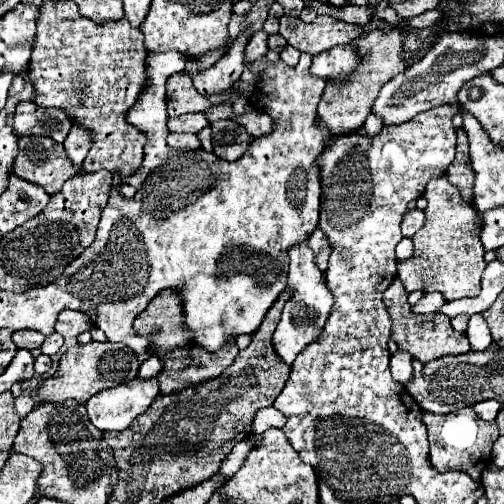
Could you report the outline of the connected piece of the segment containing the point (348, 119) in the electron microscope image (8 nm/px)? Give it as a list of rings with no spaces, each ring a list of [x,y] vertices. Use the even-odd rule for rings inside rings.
[[[382,20],[382,22],[386,24],[384,30],[380,30],[380,28],[370,30],[362,40],[358,40],[358,48],[360,48],[360,52],[364,52],[364,60],[352,72],[352,76],[346,80],[346,84],[328,82],[324,88],[322,100],[318,104],[318,116],[334,136],[350,134],[350,132],[358,130],[360,126],[364,126],[366,116],[372,112],[372,104],[374,104],[380,88],[386,82],[390,82],[394,76],[398,76],[400,72],[406,70],[406,64],[400,58],[402,56],[402,32],[398,26],[392,26],[386,20]]]

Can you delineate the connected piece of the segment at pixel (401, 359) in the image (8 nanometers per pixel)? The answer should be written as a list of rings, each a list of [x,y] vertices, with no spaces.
[[[396,352],[392,358],[390,358],[390,370],[392,370],[392,378],[402,384],[402,386],[408,386],[412,376],[414,376],[414,370],[412,370],[412,356],[408,352]]]

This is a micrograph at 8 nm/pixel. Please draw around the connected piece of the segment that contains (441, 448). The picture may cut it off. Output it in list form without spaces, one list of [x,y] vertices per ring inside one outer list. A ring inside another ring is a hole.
[[[470,406],[460,408],[458,412],[450,412],[446,416],[436,416],[422,410],[422,422],[428,428],[432,468],[438,472],[448,470],[468,472],[474,480],[480,480],[482,470],[490,464],[490,450],[498,438],[498,426],[494,422],[480,420]]]

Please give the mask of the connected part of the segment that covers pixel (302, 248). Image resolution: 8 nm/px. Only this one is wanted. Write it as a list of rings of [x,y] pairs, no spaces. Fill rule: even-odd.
[[[300,244],[300,246],[292,246],[288,250],[290,256],[290,272],[288,272],[288,288],[292,290],[292,296],[288,298],[284,310],[282,310],[282,318],[278,322],[278,328],[272,336],[272,346],[276,350],[276,354],[280,356],[280,360],[284,360],[286,364],[292,364],[294,358],[314,340],[320,338],[324,324],[332,312],[334,306],[334,296],[328,290],[326,282],[324,282],[324,274],[322,270],[318,270],[316,266],[316,258],[312,254],[312,250],[308,248],[308,244]]]

